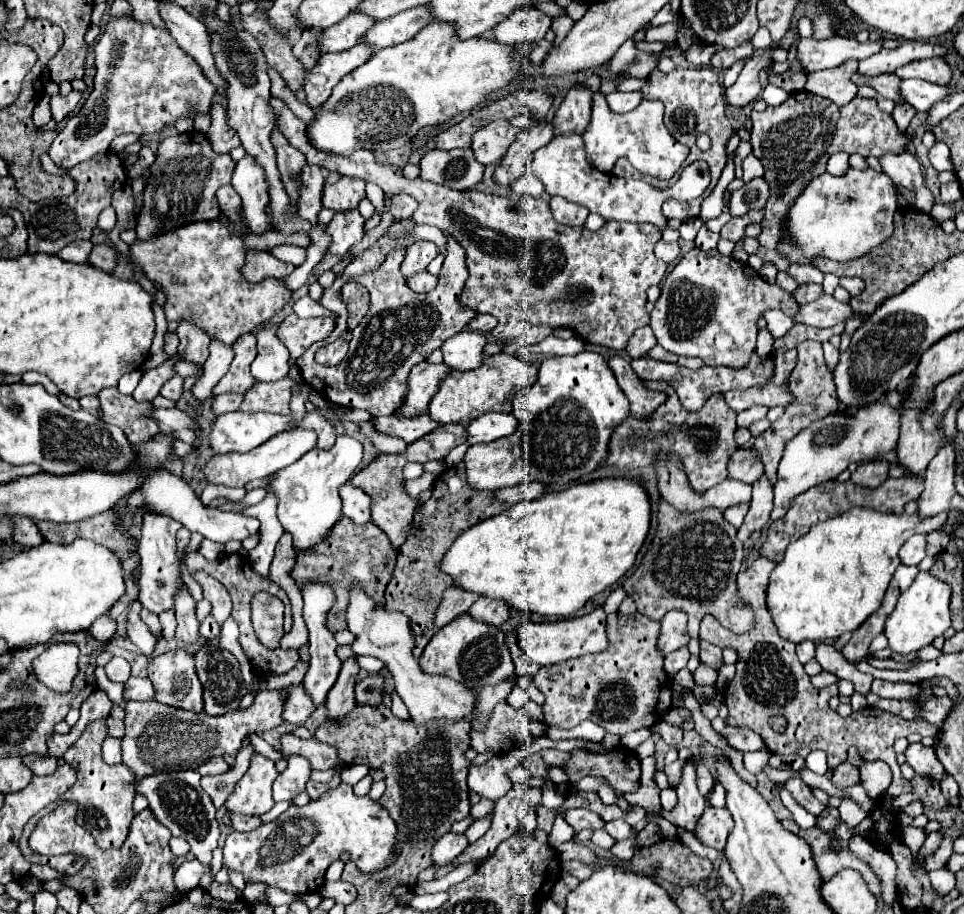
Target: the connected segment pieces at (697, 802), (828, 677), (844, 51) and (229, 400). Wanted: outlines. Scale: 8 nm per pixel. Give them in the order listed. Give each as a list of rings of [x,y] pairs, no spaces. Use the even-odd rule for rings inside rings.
[[[691,760],[683,766],[683,776],[681,776],[681,782],[675,786],[675,792],[679,796],[679,802],[671,812],[663,810],[663,816],[671,820],[675,826],[687,828],[689,832],[693,832],[693,826],[697,824],[697,818],[701,816],[701,810],[705,810],[707,802],[697,790],[695,764]]]
[[[822,670],[818,675],[811,677],[811,683],[815,688],[823,688],[838,681],[838,678],[829,672]]]
[[[835,36],[827,40],[811,40],[803,38],[797,46],[797,56],[803,62],[807,72],[835,68],[849,58],[863,60],[883,50],[883,38],[857,42],[853,36]]]
[[[233,392],[231,394],[219,394],[213,400],[213,412],[215,414],[233,412],[233,410],[237,410],[241,406],[241,402],[243,402],[243,396],[241,394],[233,394]]]

